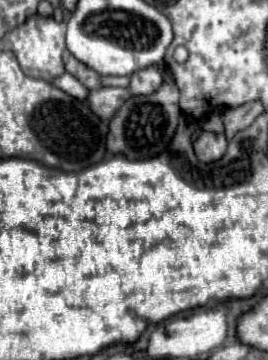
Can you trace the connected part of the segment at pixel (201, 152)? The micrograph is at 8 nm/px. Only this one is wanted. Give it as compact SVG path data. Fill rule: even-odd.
M202 130L200 136L194 140L194 152L200 162L214 162L226 154L228 140L224 134L214 134Z

